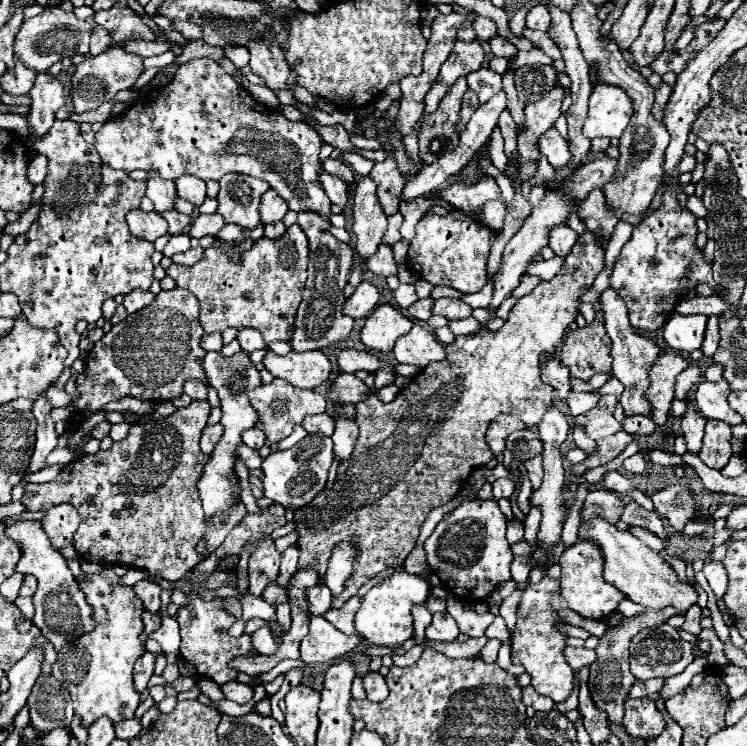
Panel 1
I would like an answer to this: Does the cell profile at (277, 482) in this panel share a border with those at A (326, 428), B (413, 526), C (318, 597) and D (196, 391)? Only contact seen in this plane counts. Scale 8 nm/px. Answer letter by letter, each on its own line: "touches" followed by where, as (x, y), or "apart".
A: touches (320, 434)
B: touches (311, 500)
C: apart
D: apart

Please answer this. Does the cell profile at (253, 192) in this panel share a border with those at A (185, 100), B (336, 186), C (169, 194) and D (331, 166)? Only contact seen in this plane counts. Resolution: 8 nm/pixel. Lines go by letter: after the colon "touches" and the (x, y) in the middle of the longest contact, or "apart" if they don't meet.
A: touches (248, 175)
B: apart
C: apart
D: apart

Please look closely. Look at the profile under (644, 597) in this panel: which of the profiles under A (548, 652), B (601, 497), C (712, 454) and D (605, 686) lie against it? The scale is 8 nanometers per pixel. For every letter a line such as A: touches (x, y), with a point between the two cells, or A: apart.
A: apart
B: touches (601, 517)
C: apart
D: touches (663, 609)

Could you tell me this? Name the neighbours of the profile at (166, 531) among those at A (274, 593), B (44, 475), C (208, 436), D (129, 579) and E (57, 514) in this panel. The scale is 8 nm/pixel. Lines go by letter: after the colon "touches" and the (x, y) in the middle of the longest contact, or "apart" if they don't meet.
A: apart
B: touches (46, 481)
C: touches (199, 442)
D: touches (143, 569)
E: touches (77, 513)

